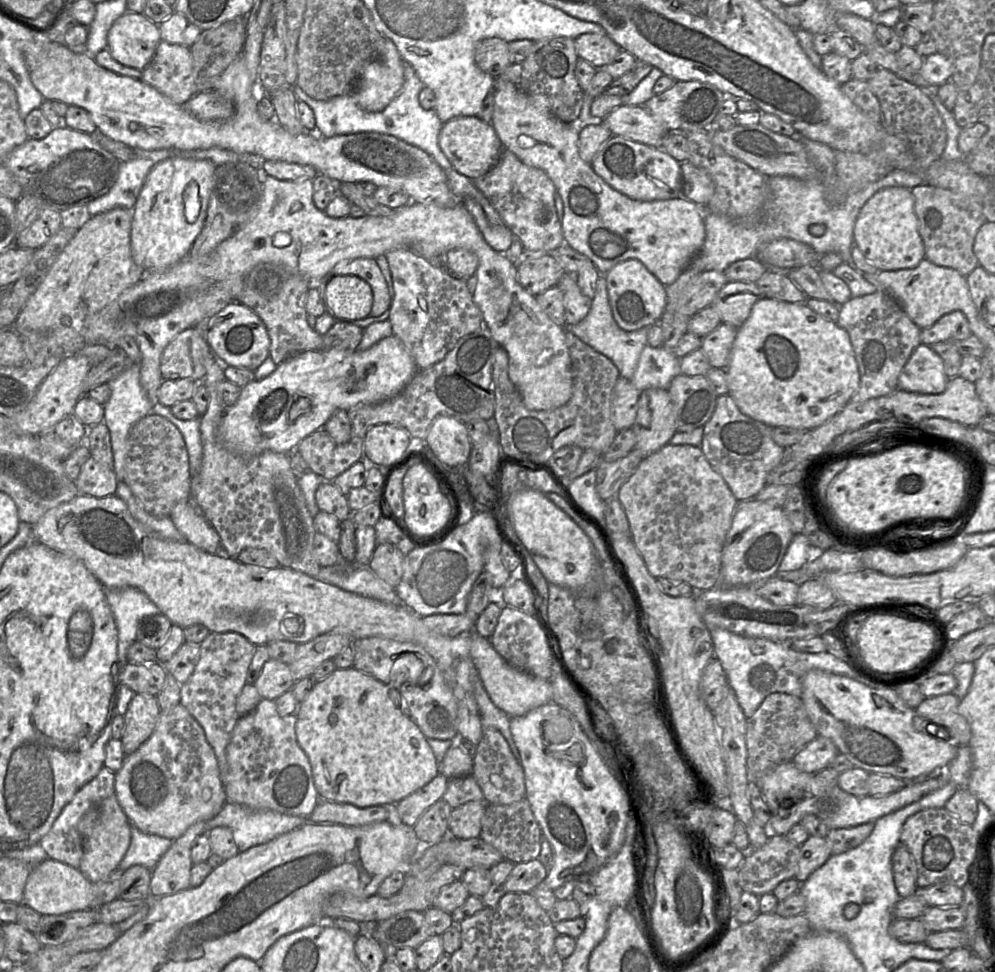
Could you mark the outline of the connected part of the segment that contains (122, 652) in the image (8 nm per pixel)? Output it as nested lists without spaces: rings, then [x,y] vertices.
[[[136,588],[105,589],[105,595],[117,627],[117,656],[121,669],[121,665],[128,663],[128,648],[137,641],[141,618],[162,613],[146,594]]]

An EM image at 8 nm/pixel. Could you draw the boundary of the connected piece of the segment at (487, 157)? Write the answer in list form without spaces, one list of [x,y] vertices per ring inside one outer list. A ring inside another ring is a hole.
[[[460,116],[443,123],[438,144],[453,168],[470,179],[486,174],[497,164],[505,149],[492,124],[484,122],[477,116]]]

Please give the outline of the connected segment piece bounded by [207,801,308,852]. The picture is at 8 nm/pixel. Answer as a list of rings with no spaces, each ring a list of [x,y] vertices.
[[[226,801],[221,811],[207,820],[207,829],[228,827],[233,833],[239,852],[243,852],[292,831],[307,820],[272,810],[250,810]]]

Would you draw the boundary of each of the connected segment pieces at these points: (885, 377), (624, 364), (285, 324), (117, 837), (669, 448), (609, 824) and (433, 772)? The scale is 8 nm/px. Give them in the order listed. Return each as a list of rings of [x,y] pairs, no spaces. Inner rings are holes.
[[[879,286],[873,294],[851,298],[840,305],[836,323],[850,336],[860,373],[860,385],[851,401],[863,402],[895,392],[902,369],[915,348],[921,344],[922,329],[909,318],[895,299]]]
[[[600,274],[597,280],[595,296],[592,299],[587,316],[576,325],[565,325],[564,330],[572,332],[584,343],[610,359],[617,367],[620,376],[631,379],[636,371],[641,352],[647,345],[649,327],[627,332],[617,325],[608,299],[606,278],[604,274]]]
[[[259,264],[245,277],[237,302],[249,307],[263,321],[269,338],[269,357],[276,365],[306,351],[323,350],[323,335],[307,323],[306,298],[312,282],[272,264]]]
[[[113,794],[81,817],[78,831],[83,839],[83,856],[78,869],[95,884],[119,868],[131,841],[130,821]]]
[[[668,443],[646,456],[621,486],[617,497],[627,516],[632,541],[653,577],[686,582],[696,592],[721,583],[722,549],[738,500],[724,479],[712,469],[700,447]]]
[[[554,701],[533,708],[522,716],[510,717],[510,731],[524,770],[525,798],[553,850],[554,863],[541,884],[553,891],[567,881],[586,879],[621,849],[628,820],[632,819],[635,810],[635,798],[627,785],[605,764],[574,715]]]
[[[353,666],[347,669],[336,668],[326,678],[315,682],[307,697],[301,703],[299,703],[295,714],[296,739],[299,746],[308,757],[309,763],[311,765],[313,782],[318,792],[319,798],[322,800],[338,803],[349,803],[360,808],[377,805],[393,808],[393,806],[395,806],[402,799],[425,786],[435,776],[437,776],[437,774],[439,774],[439,764],[427,741],[427,738],[417,726],[416,722],[407,714],[405,709],[397,706],[393,702],[389,696],[389,691],[386,685],[373,676],[354,668]]]

